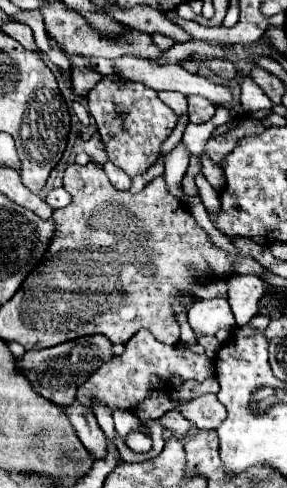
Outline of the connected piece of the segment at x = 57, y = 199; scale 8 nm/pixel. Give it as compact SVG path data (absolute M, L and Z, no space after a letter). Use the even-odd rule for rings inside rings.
M55 187L47 193L47 199L45 199L53 209L63 209L71 203L71 195L63 189L63 187Z

